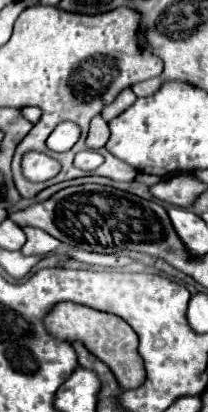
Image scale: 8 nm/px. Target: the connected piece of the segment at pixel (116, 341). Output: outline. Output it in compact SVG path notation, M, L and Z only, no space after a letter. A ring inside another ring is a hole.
M66 301L66 303L58 303L52 309L52 313L48 313L44 323L50 329L50 333L54 333L64 341L82 341L90 353L94 353L112 369L112 373L116 375L118 383L124 389L134 389L142 385L146 371L144 371L144 361L138 353L138 335L122 317Z

